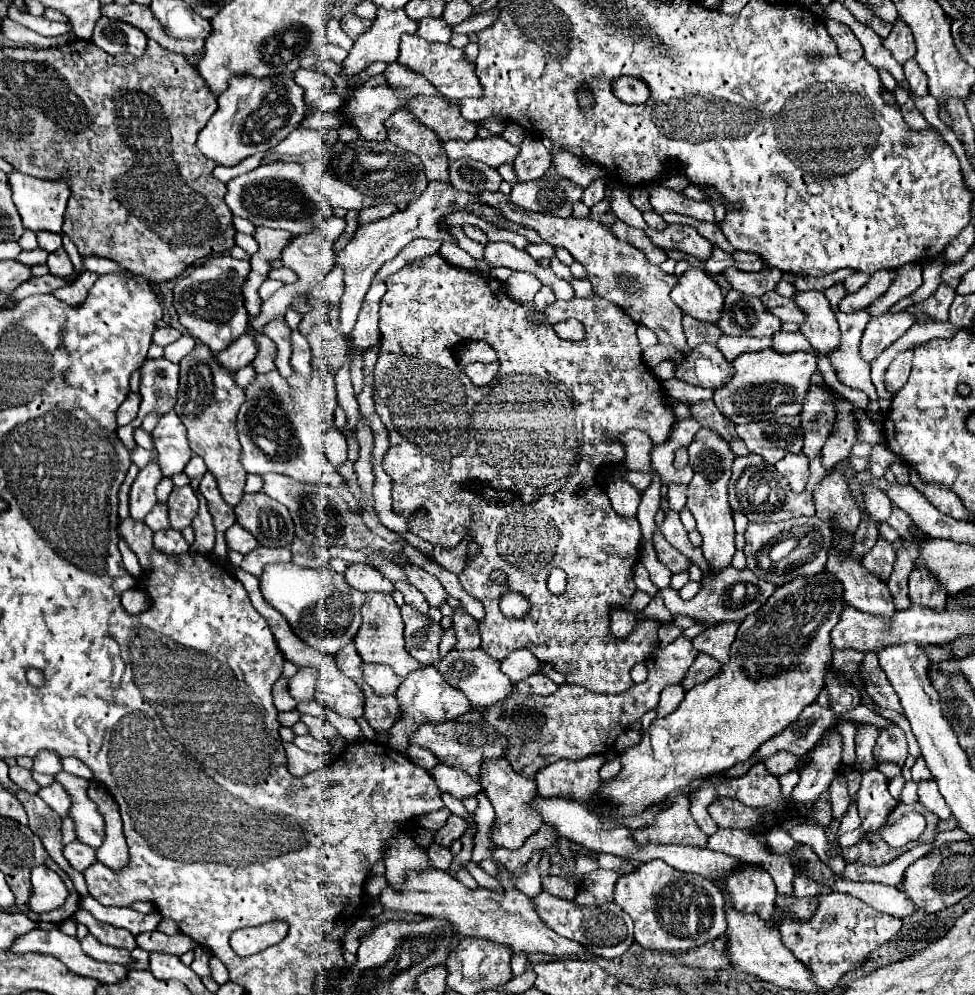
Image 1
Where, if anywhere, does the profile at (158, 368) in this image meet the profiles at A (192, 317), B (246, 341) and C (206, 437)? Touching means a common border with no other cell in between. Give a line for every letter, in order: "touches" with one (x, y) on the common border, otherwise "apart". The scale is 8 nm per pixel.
A: apart
B: apart
C: touches (177, 386)

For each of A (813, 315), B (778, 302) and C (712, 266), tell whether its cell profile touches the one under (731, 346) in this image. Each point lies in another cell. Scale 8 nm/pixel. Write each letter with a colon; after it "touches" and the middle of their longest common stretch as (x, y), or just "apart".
A: apart
B: apart
C: apart

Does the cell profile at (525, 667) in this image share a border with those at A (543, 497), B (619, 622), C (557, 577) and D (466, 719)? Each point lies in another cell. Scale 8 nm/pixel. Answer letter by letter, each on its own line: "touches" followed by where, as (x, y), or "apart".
A: touches (522, 649)
B: apart
C: apart
D: apart

